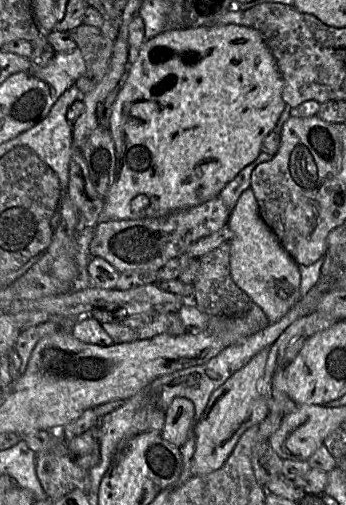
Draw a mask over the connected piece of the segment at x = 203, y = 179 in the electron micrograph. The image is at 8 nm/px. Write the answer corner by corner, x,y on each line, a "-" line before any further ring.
235,24
175,28
165,30
146,40
135,54
135,60
130,65
127,79
111,109
109,129
115,145
115,175
109,193
104,199
100,221
163,217
219,196
227,183
261,153
264,138
274,130
286,106
282,98
283,86
284,80
276,61
261,33
254,28

